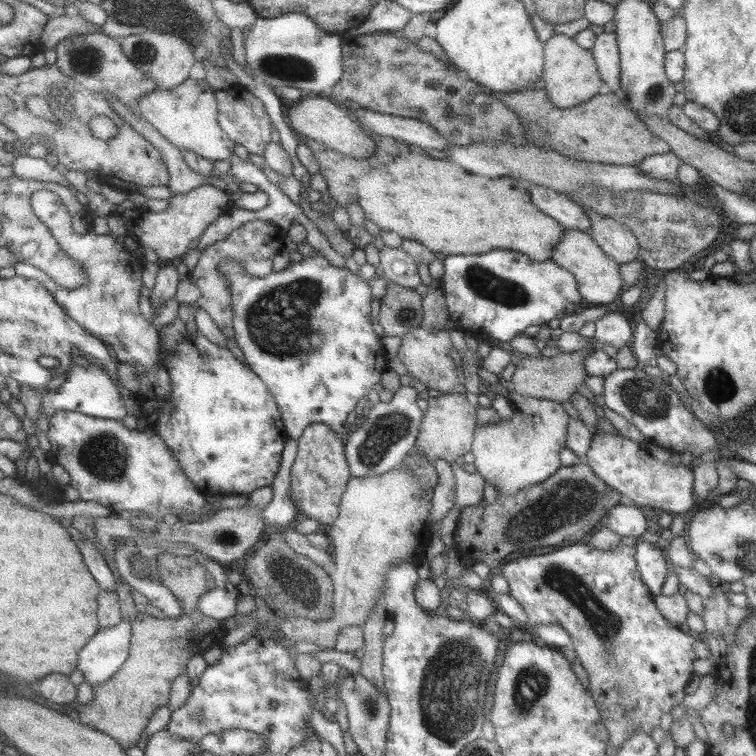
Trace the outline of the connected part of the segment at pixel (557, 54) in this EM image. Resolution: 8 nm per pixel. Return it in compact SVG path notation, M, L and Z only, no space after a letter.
M555 34L551 36L545 43L543 43L543 72L541 77L544 85L544 90L547 92L547 96L553 104L561 109L571 108L572 106L577 106L582 102L588 101L591 97L597 94L599 90L599 85L602 80L597 72L597 66L595 60L593 60L592 54L577 46L577 44L567 36L563 34Z

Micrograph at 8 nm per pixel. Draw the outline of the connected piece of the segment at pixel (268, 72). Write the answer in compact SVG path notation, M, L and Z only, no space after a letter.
M291 11L277 18L259 17L251 28L245 40L246 66L244 70L252 78L262 81L277 90L284 86L299 88L302 92L315 92L315 94L331 93L335 85L343 78L345 67L343 66L343 40L340 33L330 33L323 30L314 18L305 13Z

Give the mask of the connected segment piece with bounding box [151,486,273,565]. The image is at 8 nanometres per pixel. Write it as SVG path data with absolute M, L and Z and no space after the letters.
M265 486L252 492L249 498L249 504L246 508L238 510L221 510L215 512L214 516L208 519L189 520L181 519L177 524L169 526L169 524L158 524L155 535L151 533L151 542L158 544L165 540L168 544L185 543L195 546L199 552L207 554L209 558L223 564L231 565L233 560L241 560L247 556L249 548L253 548L259 538L261 538L261 530L263 525L262 511L273 500L273 488Z

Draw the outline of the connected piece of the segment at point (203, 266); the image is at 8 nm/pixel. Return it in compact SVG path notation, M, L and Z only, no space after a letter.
M253 220L246 222L241 228L233 231L225 237L225 240L219 240L215 244L206 247L200 254L195 268L188 272L187 278L197 283L201 288L203 296L195 303L195 308L201 307L213 317L215 324L219 325L223 334L227 338L236 340L234 328L234 295L231 292L231 279L223 275L223 270L219 269L219 264L227 260L237 260L245 266L245 272L251 276L264 277L273 271L273 260L275 254L281 254L284 250L283 240L285 240L286 231L277 226L274 222L267 220Z

